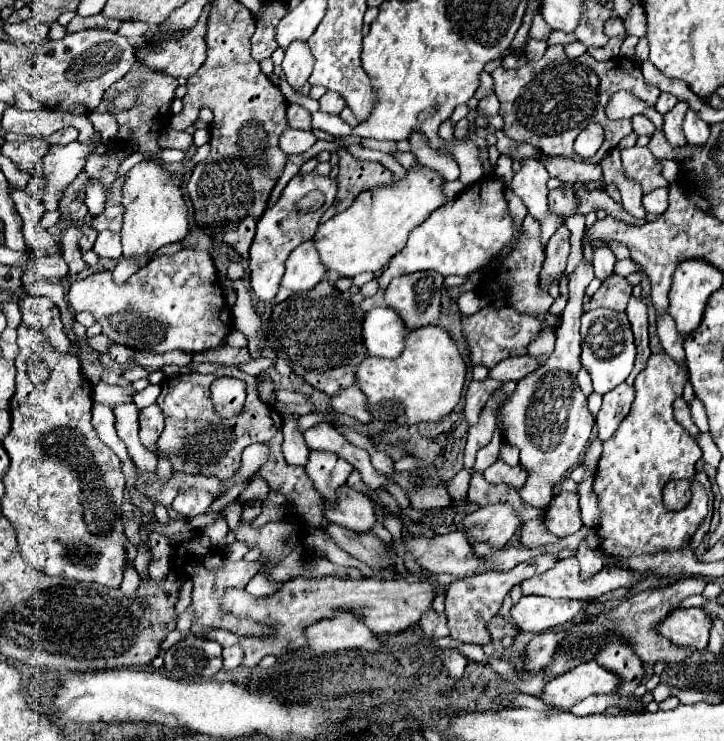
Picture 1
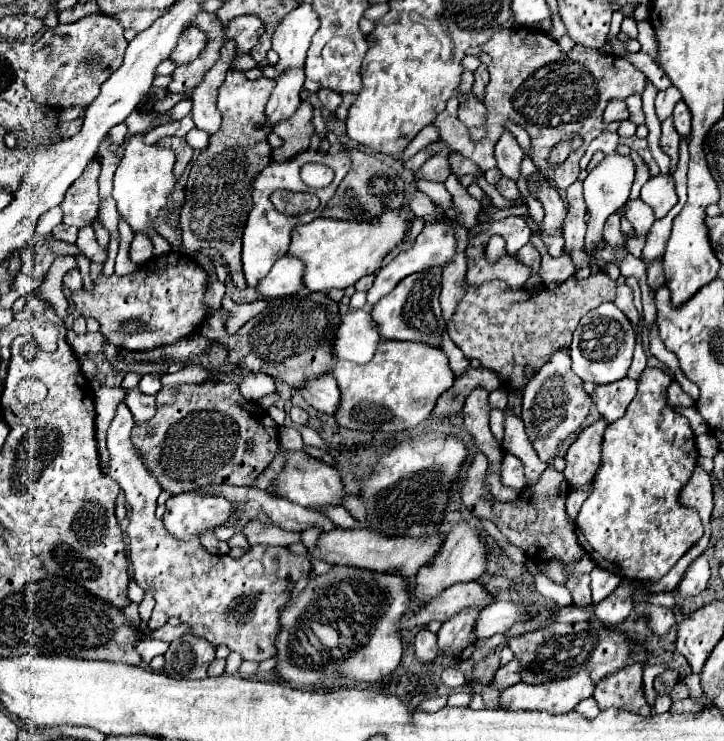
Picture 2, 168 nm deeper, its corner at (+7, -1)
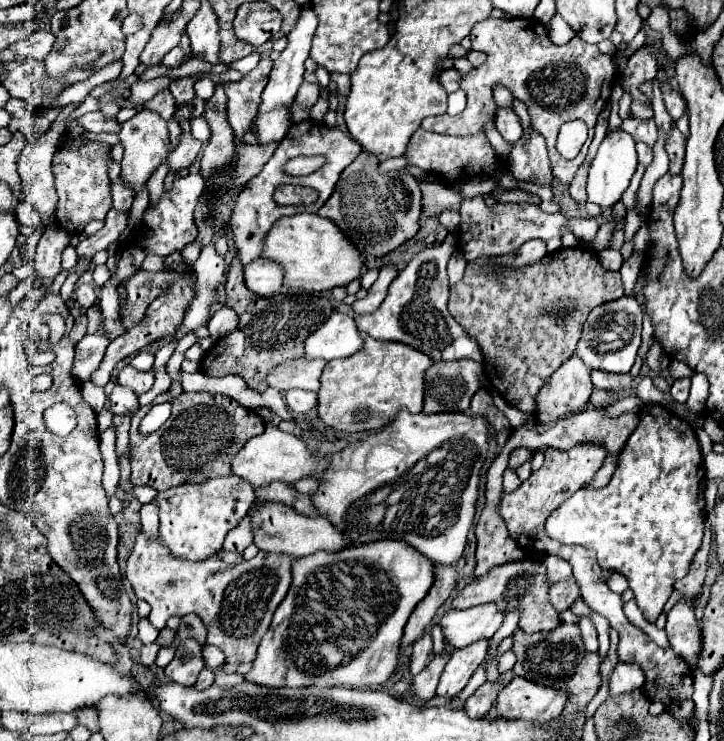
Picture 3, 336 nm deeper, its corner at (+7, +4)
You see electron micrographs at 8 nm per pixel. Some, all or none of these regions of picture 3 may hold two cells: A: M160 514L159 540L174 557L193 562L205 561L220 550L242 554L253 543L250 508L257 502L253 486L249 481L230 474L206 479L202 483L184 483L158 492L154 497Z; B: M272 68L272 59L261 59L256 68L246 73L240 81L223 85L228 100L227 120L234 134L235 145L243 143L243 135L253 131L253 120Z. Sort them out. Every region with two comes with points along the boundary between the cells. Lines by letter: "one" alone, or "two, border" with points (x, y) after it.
A: two, border (248, 514), (224, 537), (223, 549)
B: one

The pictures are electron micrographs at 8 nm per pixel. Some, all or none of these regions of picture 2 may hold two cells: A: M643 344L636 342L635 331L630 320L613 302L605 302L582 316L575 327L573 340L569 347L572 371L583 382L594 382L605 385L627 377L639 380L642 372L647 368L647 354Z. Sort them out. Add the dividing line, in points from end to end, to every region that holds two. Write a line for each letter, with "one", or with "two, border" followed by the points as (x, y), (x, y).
A: two, border (636, 342), (626, 373), (627, 376)

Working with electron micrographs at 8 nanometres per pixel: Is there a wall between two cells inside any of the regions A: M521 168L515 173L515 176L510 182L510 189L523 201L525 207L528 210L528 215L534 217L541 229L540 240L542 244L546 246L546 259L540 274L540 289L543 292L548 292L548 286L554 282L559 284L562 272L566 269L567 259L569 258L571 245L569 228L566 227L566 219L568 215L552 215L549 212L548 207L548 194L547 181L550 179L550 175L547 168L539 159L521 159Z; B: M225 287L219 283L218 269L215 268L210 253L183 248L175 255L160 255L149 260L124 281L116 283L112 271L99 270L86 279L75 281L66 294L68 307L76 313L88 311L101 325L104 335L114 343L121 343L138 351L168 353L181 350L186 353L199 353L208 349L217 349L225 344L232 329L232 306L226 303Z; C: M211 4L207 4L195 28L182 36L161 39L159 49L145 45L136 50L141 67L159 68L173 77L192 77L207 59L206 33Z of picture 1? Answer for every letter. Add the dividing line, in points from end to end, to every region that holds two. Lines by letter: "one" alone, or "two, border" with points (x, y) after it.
A: two, border (562, 215), (557, 227), (545, 245)
B: one
C: one

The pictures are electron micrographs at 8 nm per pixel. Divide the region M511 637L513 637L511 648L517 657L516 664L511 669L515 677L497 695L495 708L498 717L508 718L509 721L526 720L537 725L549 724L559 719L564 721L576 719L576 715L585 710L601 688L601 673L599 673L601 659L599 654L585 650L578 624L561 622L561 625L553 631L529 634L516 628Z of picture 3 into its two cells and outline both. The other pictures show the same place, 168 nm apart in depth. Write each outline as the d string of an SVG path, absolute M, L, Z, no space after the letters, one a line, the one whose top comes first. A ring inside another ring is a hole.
M561 622L557 629L549 632L524 633L516 628L513 637L512 651L517 660L511 671L514 676L524 677L528 681L548 686L557 691L564 691L567 700L562 710L561 720L573 721L576 715L592 701L601 688L601 659L599 654L585 650L578 624Z
M515 676L511 683L500 690L495 708L499 718L544 725L561 718L566 700L564 691Z

